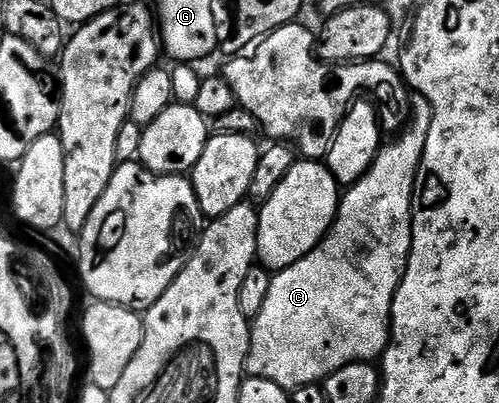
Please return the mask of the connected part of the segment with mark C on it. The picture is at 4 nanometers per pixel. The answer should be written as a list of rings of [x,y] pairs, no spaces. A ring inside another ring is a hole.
[[[412,94],[409,99],[409,118],[406,120],[405,126],[392,138],[396,138],[392,143],[387,141],[380,146],[377,157],[365,173],[365,177],[361,177],[351,187],[342,192],[339,201],[339,212],[335,214],[335,221],[331,225],[331,230],[323,236],[321,242],[308,255],[301,257],[301,261],[289,265],[284,271],[278,272],[272,278],[269,285],[269,297],[265,297],[265,305],[261,305],[261,313],[255,315],[249,327],[246,370],[254,378],[268,379],[274,383],[294,385],[295,387],[303,387],[307,383],[322,384],[327,376],[337,373],[337,369],[341,369],[350,363],[370,363],[378,360],[383,352],[387,350],[387,343],[391,340],[393,301],[403,280],[403,275],[407,272],[407,258],[411,252],[411,202],[415,192],[415,178],[419,172],[419,163],[423,160],[423,154],[425,153],[425,141],[429,141],[430,124],[431,106],[429,101],[425,101],[425,97]]]

